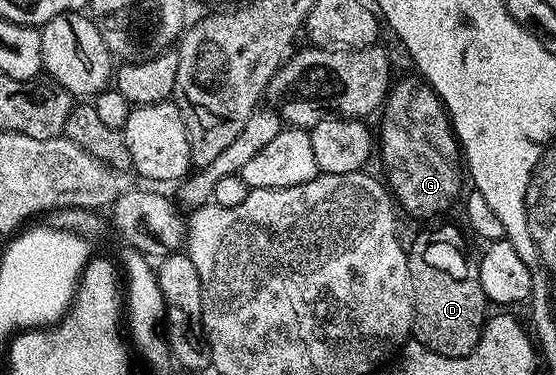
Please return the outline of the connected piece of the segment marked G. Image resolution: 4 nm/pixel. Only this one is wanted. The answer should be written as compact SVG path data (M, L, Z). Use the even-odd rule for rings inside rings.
M413 75L414 77L406 77L403 81L395 80L390 86L390 91L386 95L385 102L380 110L380 118L382 117L382 130L376 133L376 149L382 152L382 169L386 172L386 177L384 176L385 184L388 186L389 192L392 194L393 200L396 202L397 208L402 209L406 213L411 213L414 217L434 217L437 213L442 213L454 200L459 197L463 192L462 189L462 177L464 181L464 169L460 164L460 146L458 144L458 139L454 135L454 127L450 124L450 115L446 111L446 106L442 104L442 101L438 97L438 92L435 89L426 84L422 80L421 76Z

